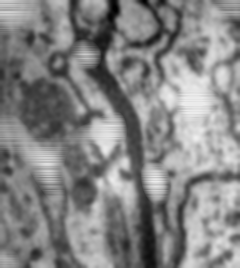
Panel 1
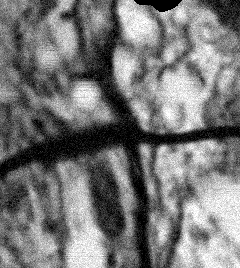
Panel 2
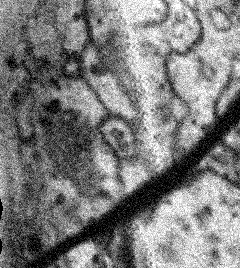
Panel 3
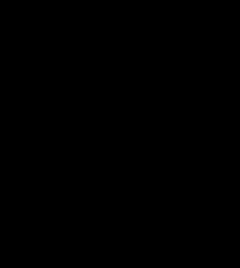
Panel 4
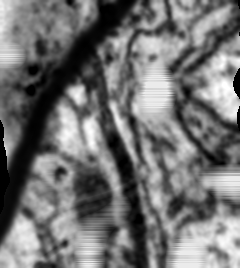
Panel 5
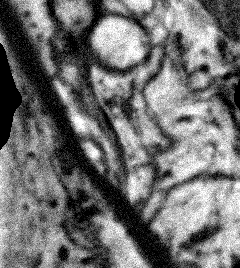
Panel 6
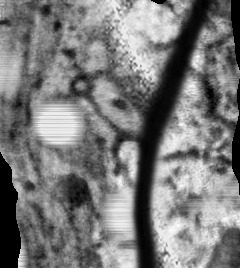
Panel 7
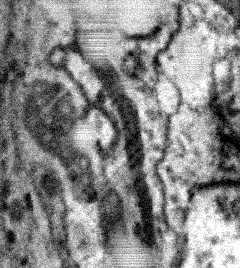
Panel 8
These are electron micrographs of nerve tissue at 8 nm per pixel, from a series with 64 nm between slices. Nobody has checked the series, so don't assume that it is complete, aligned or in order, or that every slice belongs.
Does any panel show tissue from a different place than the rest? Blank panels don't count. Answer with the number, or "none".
none

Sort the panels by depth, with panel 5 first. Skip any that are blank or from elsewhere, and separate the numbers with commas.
5, 3, 2, 8, 1, 7, 6

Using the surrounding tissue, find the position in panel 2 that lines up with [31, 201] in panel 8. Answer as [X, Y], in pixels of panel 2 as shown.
[27, 185]

